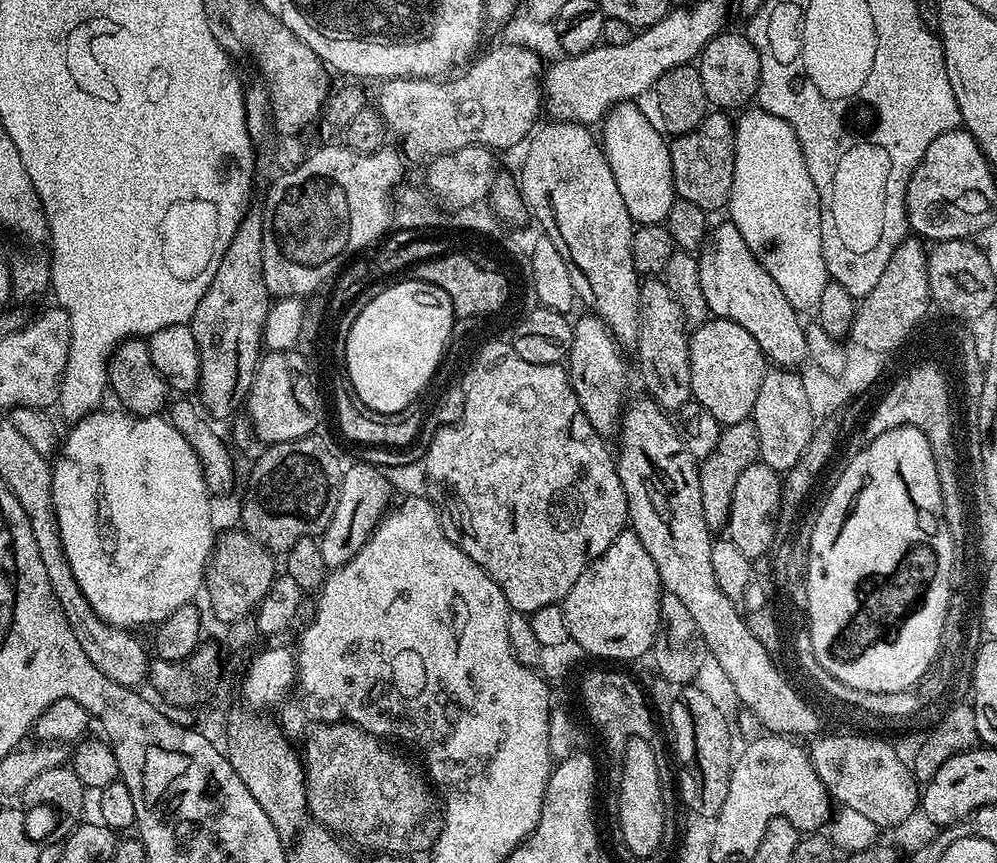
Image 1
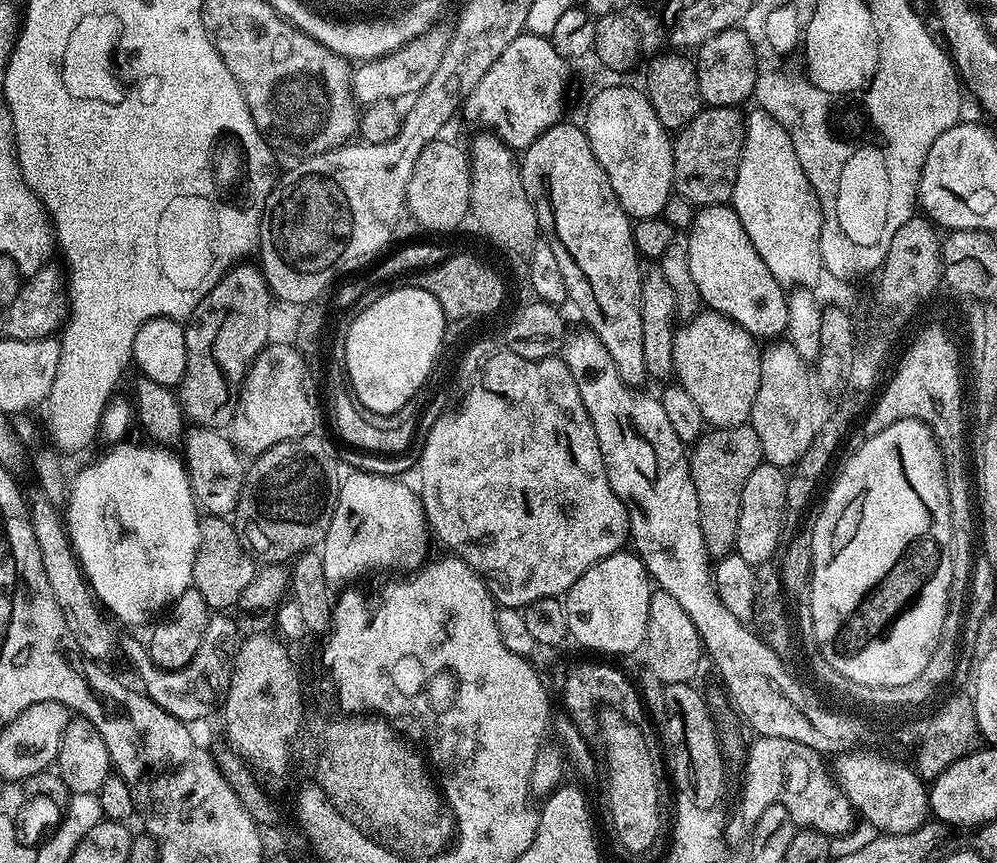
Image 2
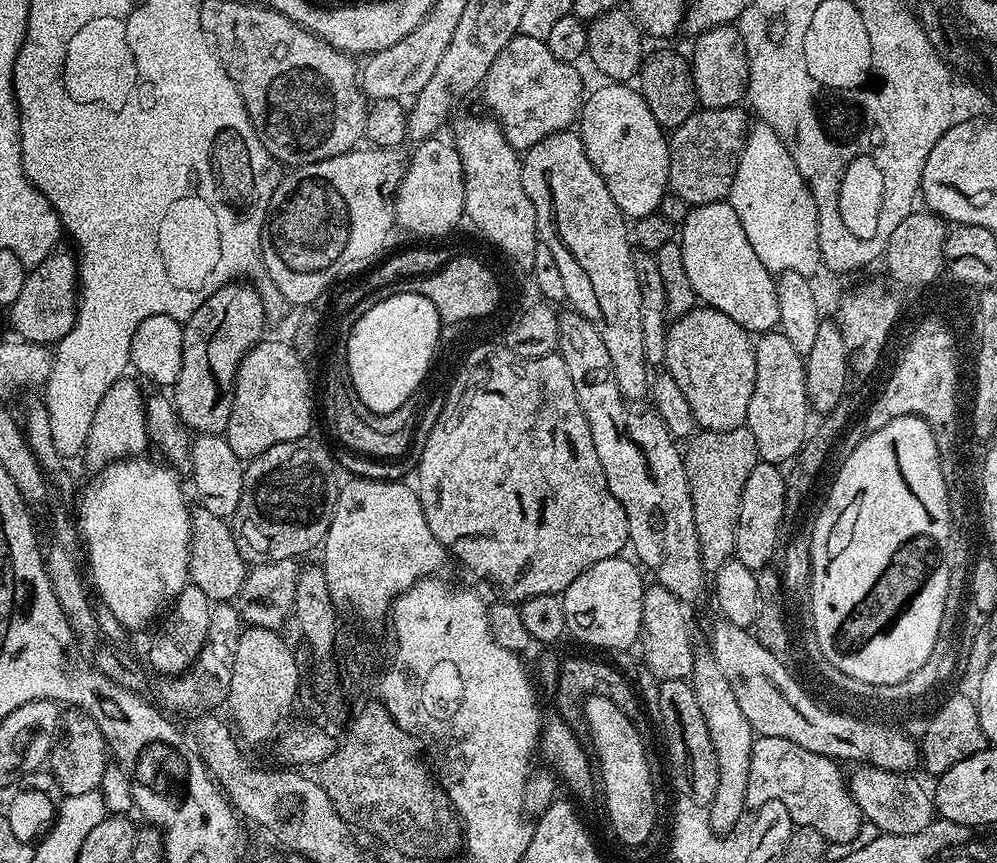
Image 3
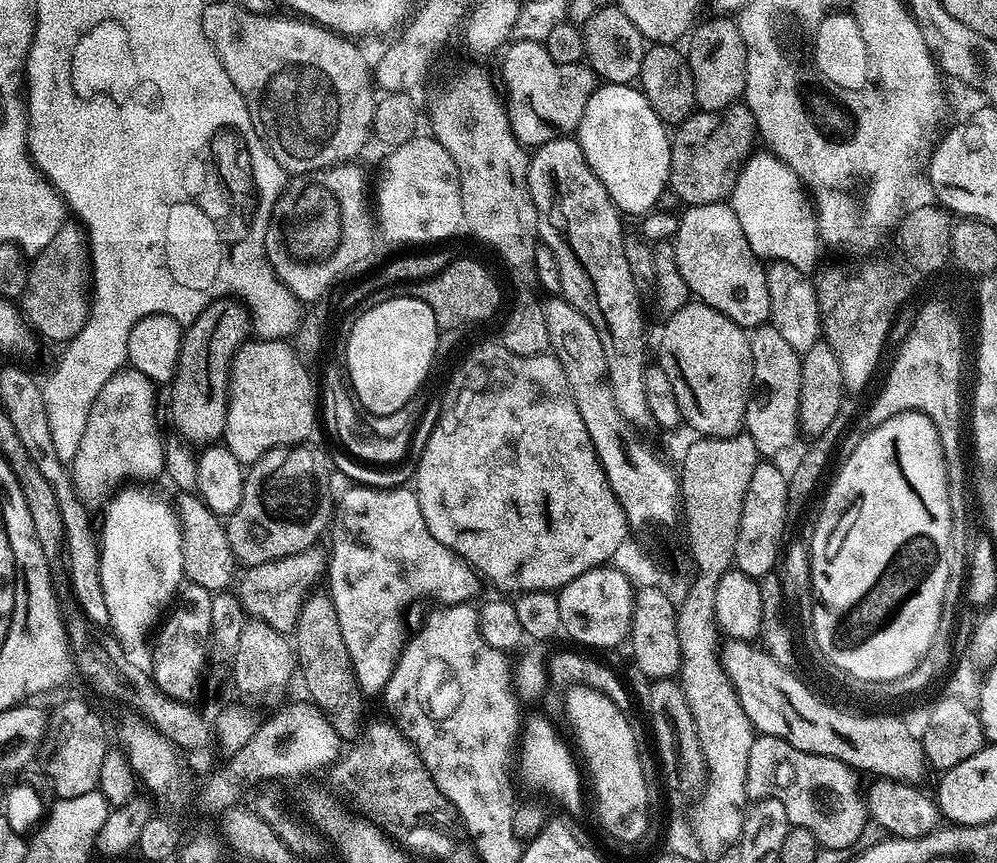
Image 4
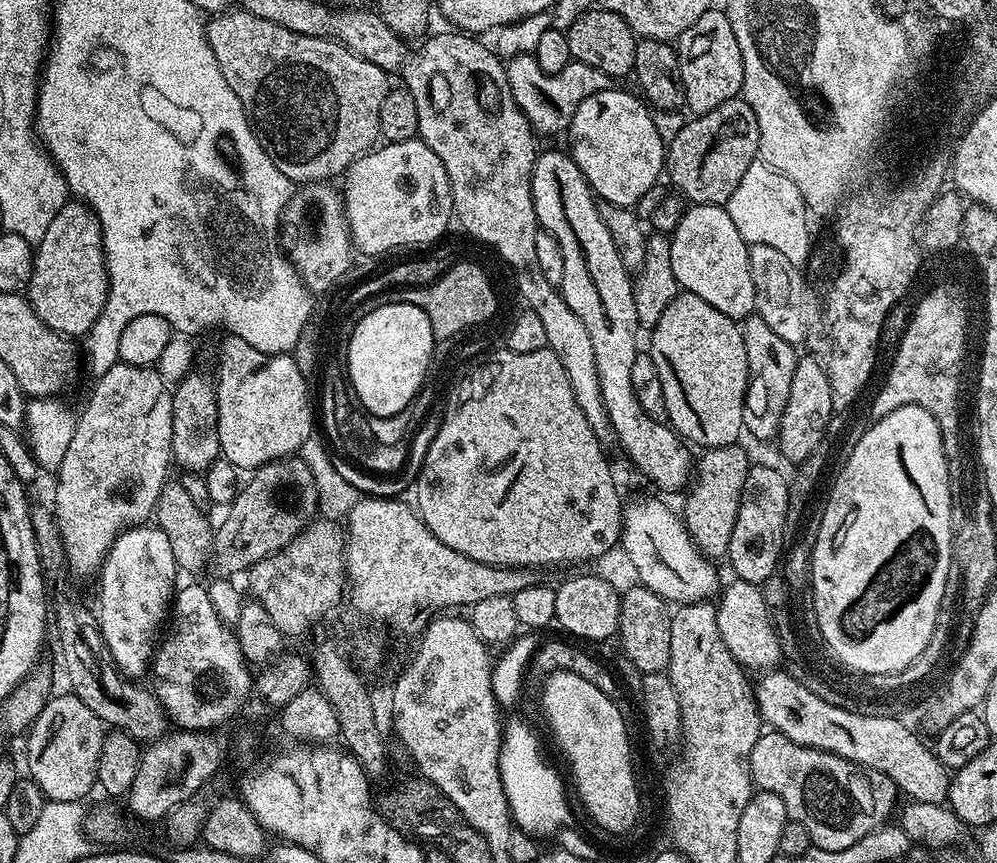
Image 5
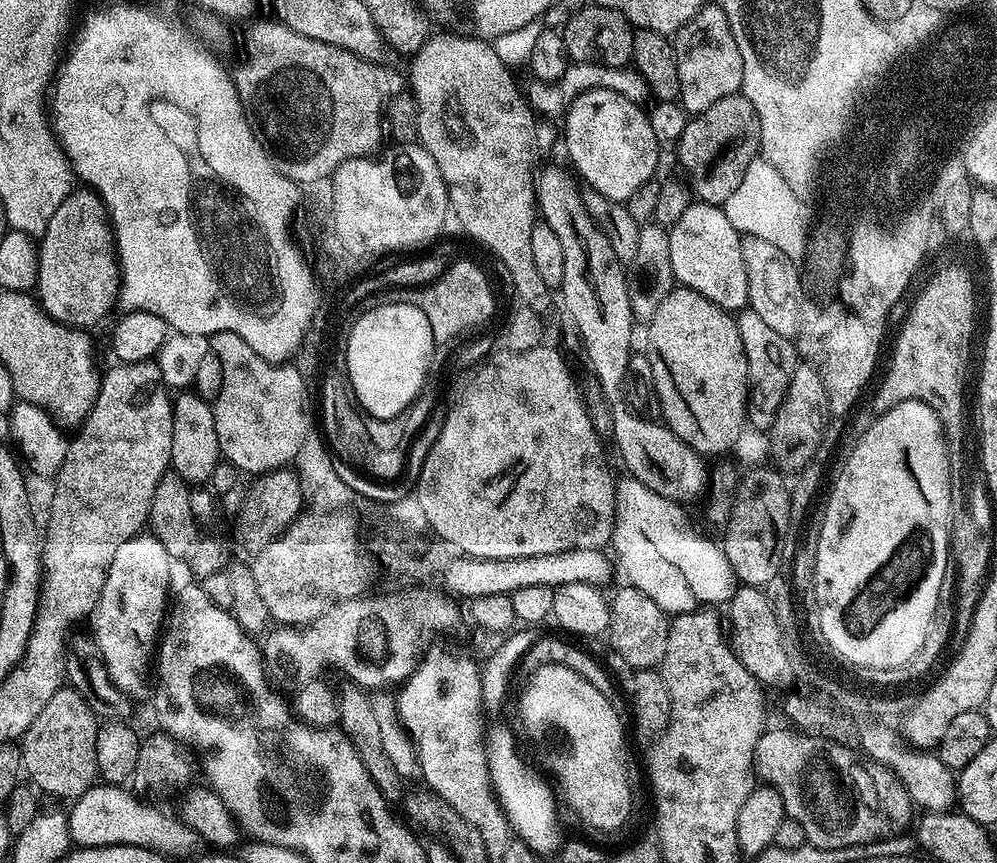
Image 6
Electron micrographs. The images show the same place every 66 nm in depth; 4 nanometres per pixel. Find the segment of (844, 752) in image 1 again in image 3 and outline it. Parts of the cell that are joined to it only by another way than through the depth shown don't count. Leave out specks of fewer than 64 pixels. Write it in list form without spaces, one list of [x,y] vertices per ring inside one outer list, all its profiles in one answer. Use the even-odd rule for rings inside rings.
[[[865,763],[857,768],[860,769],[850,776],[850,791],[867,823],[878,826],[884,834],[918,834],[918,830],[930,826],[934,819],[934,800],[919,779],[905,781],[900,776],[887,774],[884,768]]]

